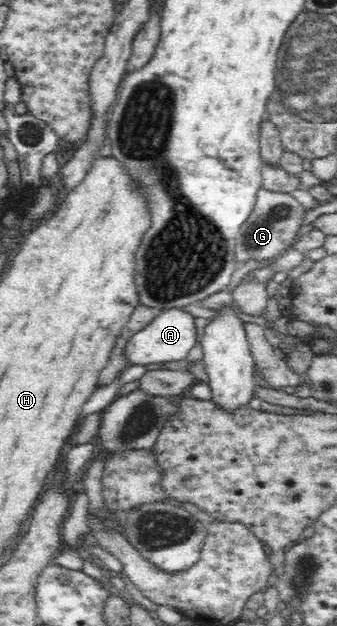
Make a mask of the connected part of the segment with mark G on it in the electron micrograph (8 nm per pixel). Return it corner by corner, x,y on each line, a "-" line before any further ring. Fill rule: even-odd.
262,185
258,188
257,201
249,219
242,224
236,237
236,261
243,264
249,260
269,260
295,241
306,211
290,193
271,191

